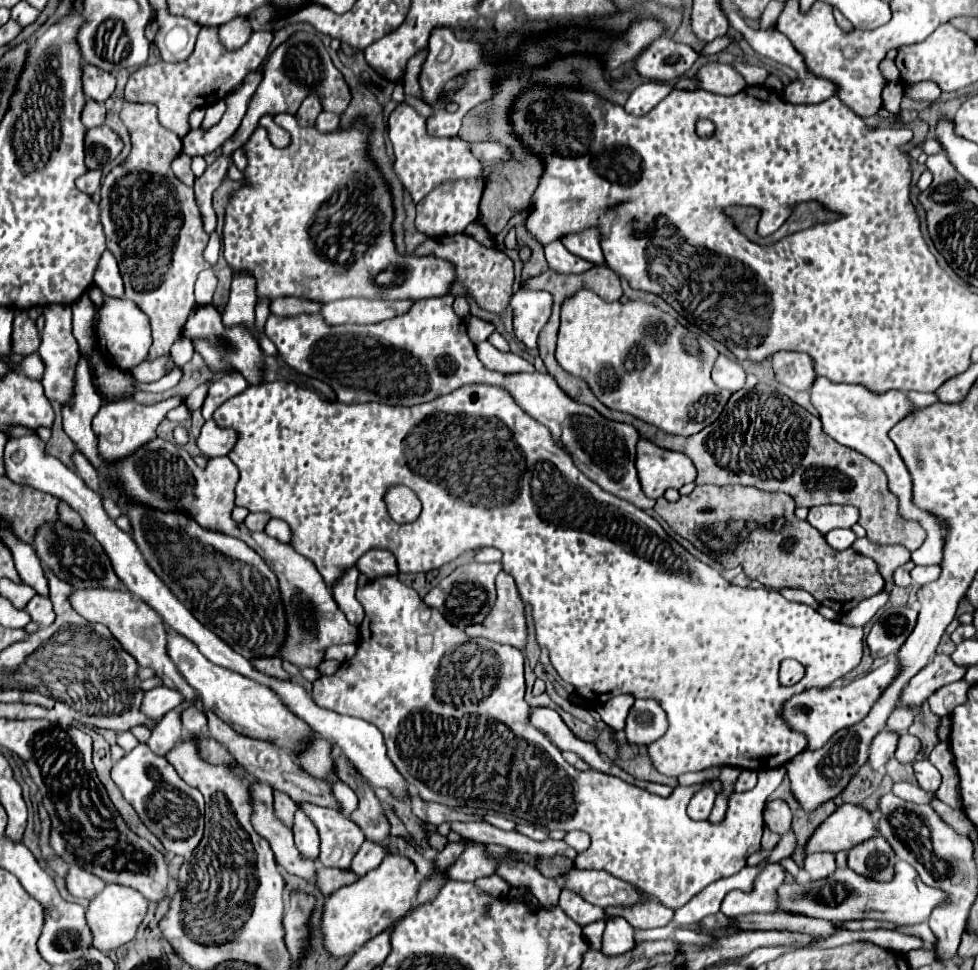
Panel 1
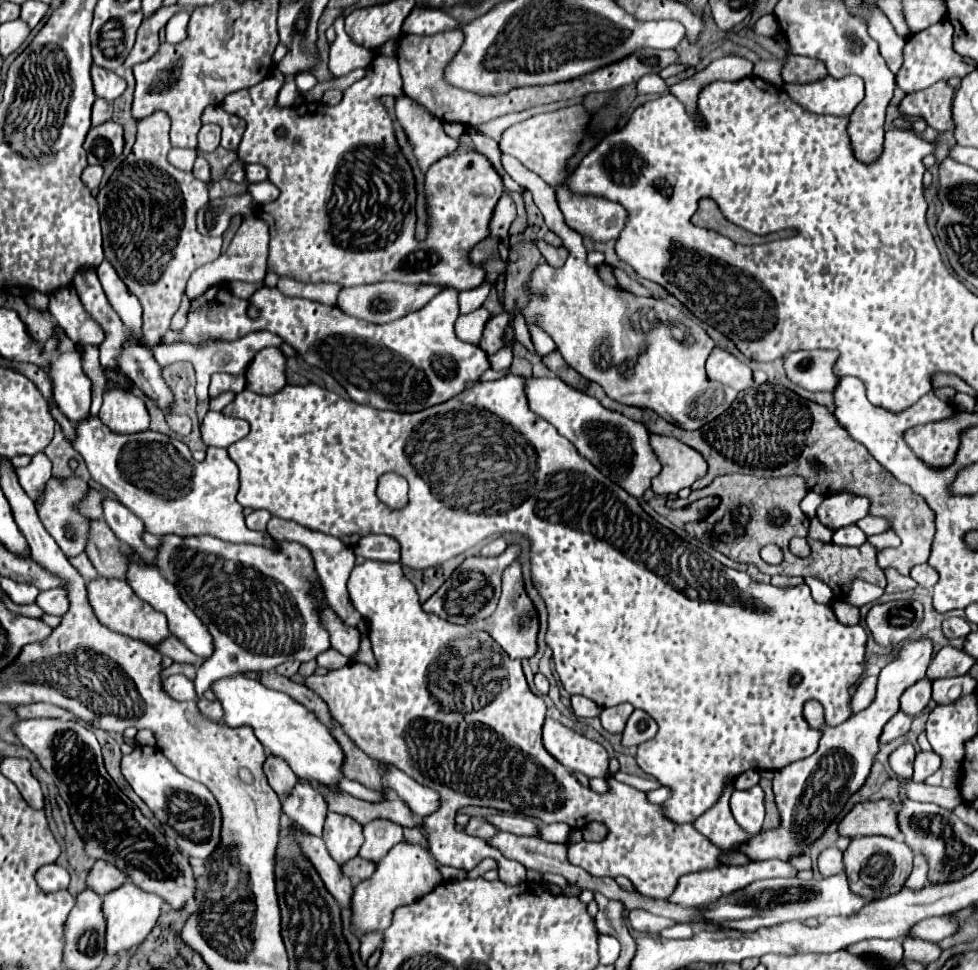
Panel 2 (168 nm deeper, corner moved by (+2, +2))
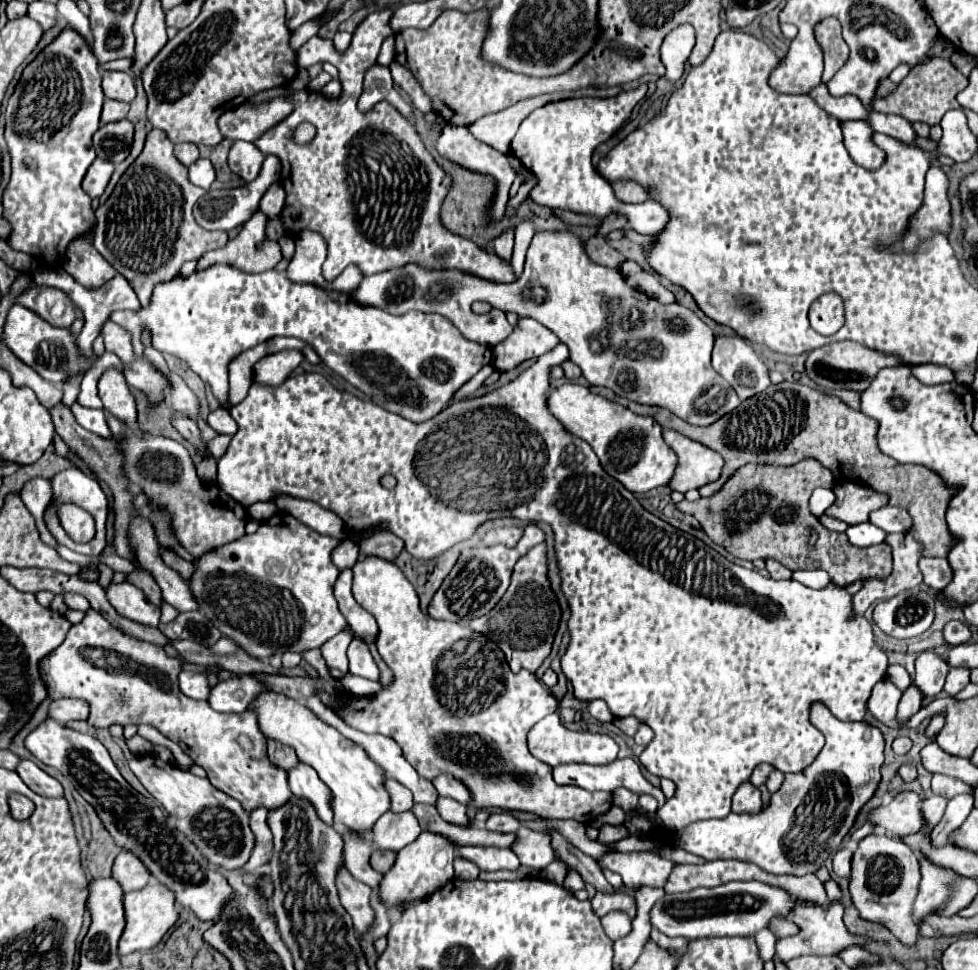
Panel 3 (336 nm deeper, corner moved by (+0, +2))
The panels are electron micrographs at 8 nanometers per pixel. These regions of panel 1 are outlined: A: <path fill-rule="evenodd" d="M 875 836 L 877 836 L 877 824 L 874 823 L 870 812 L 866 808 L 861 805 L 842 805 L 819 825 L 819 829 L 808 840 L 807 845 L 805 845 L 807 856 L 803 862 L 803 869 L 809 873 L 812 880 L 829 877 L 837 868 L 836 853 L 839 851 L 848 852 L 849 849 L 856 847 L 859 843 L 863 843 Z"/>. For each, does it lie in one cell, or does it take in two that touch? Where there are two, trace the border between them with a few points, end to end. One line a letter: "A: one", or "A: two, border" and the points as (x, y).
A: two, border (807, 854), (819, 851), (829, 851), (834, 854)

